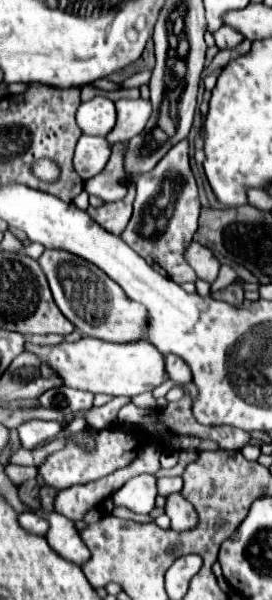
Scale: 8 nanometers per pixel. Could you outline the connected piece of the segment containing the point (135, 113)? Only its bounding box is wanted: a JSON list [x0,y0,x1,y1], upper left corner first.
[105,99,151,145]

